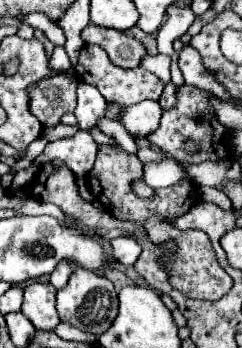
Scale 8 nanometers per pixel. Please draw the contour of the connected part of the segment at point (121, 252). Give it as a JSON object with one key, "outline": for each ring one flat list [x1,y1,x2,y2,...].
{"outline":[[118,237,112,241,112,257,118,263,134,265,136,259,140,257,140,253,142,253,142,247,132,237]]}

